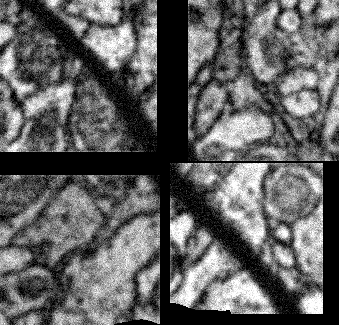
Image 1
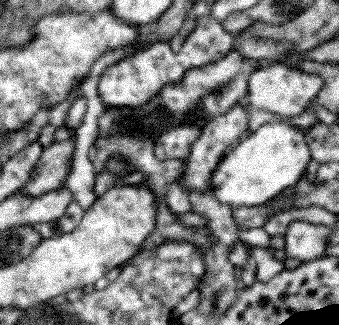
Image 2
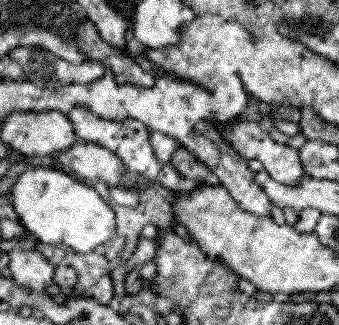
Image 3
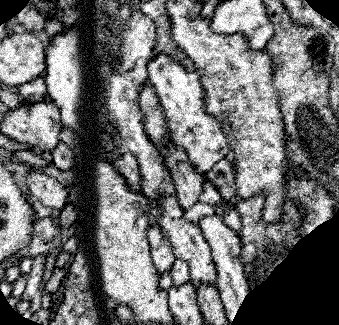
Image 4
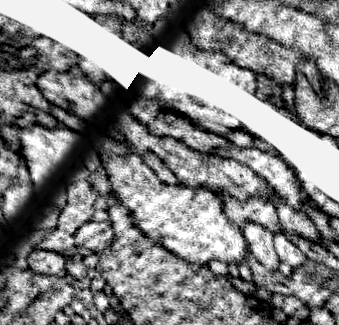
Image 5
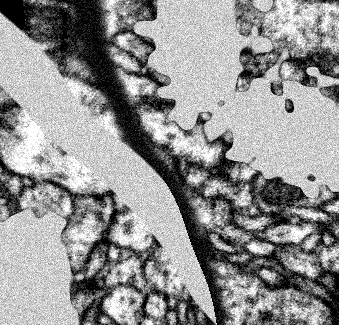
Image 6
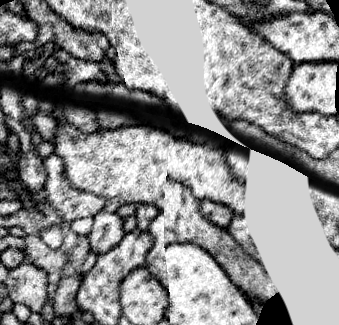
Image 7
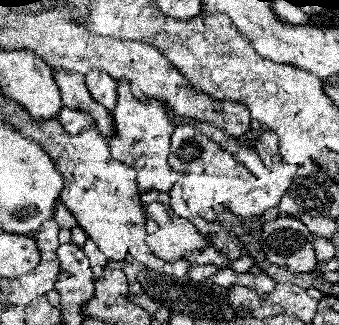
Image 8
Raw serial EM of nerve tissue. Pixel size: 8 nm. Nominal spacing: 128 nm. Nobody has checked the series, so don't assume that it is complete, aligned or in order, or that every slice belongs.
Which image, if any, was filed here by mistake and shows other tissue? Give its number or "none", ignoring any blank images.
1

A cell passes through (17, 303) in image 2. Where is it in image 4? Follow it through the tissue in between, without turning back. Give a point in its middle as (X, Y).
(107, 222)

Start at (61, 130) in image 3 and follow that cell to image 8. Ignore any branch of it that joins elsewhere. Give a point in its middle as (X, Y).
(24, 79)

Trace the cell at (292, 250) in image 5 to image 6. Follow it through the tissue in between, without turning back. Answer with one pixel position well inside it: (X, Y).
(284, 234)

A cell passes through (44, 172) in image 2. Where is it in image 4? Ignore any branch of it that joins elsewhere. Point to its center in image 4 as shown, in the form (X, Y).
(189, 184)

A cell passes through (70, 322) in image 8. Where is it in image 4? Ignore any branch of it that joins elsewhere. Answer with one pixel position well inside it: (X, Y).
(37, 125)

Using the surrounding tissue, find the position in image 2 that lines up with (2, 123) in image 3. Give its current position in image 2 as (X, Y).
(323, 65)

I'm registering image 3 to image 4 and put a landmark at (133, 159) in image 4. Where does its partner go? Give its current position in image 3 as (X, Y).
(186, 160)

